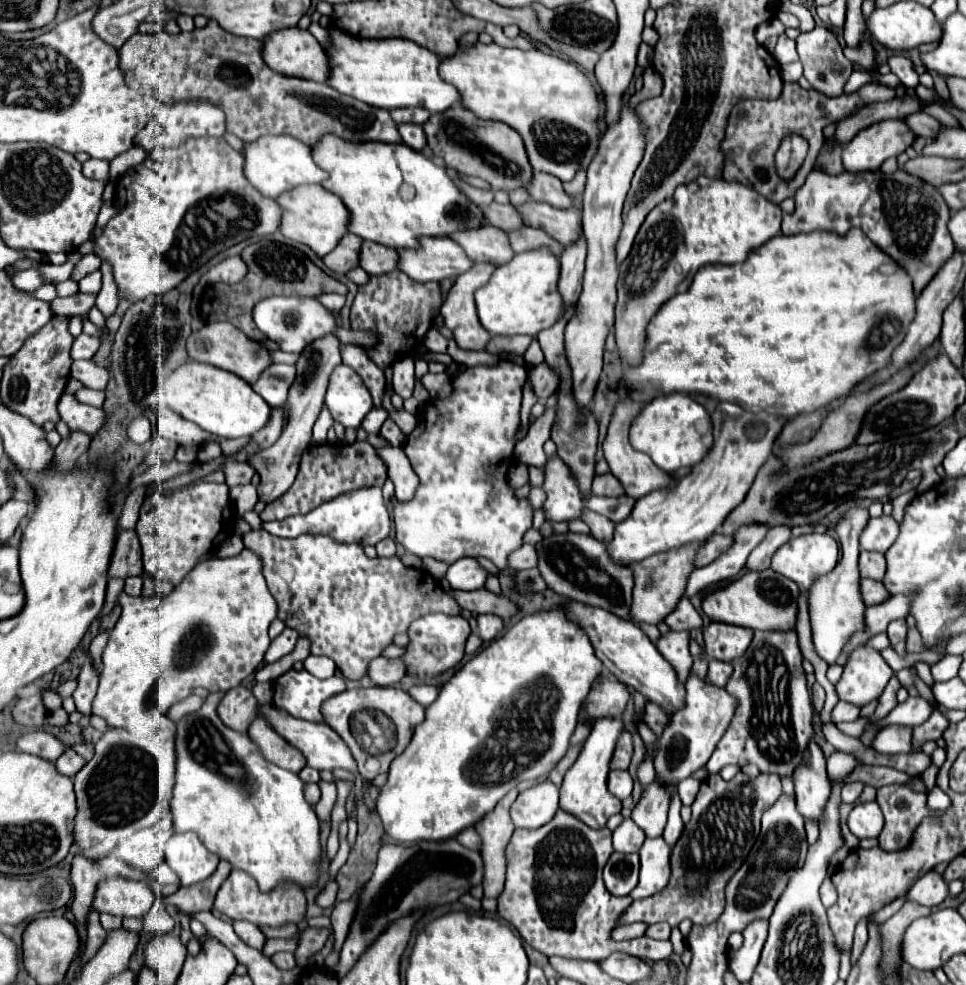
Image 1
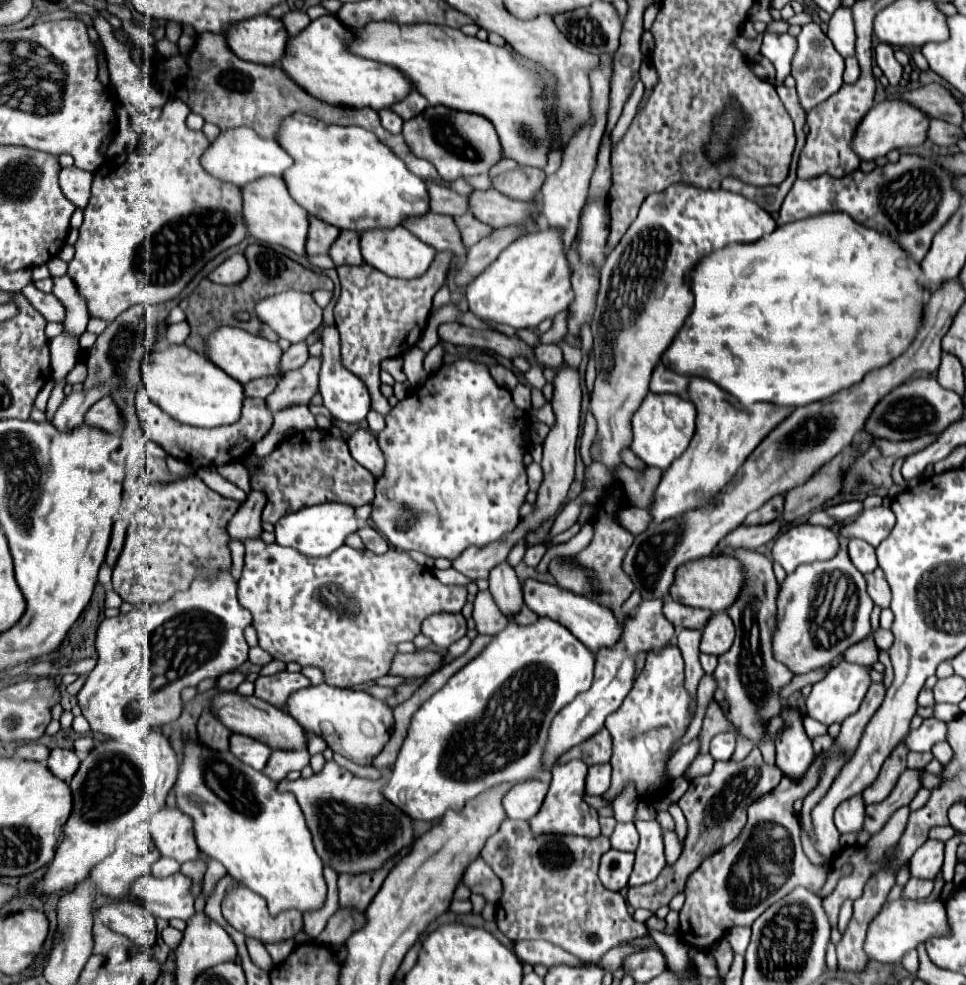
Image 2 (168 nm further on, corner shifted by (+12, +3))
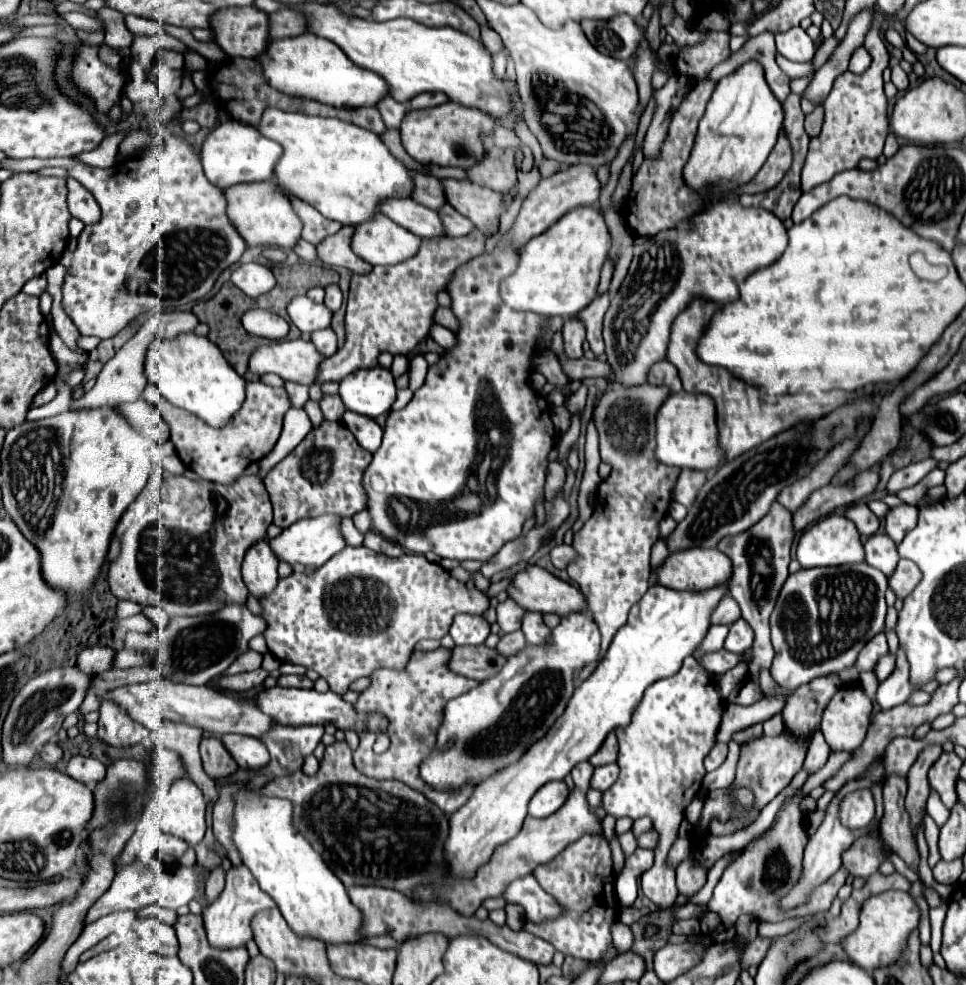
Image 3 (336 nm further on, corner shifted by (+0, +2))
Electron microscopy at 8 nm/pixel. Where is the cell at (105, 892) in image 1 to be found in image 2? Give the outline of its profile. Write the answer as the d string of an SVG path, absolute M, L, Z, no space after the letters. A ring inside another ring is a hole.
M118 900L116 904L108 904L108 906L100 908L96 912L96 918L102 924L106 924L110 930L126 936L128 940L132 940L134 944L138 944L142 948L152 948L156 944L156 936L158 936L156 920L154 920L154 916L146 908L140 908L140 902L120 902Z

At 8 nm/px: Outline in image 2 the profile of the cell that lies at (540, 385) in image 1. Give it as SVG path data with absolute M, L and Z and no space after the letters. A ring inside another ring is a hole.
M542 344L536 348L536 360L544 364L544 368L552 368L562 364L562 350L556 344Z

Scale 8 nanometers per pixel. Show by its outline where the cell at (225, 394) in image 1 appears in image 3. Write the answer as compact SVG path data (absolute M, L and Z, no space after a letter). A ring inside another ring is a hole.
M182 333L172 341L156 339L146 353L146 377L176 407L200 417L212 427L222 429L240 411L246 397L246 379L238 375L222 351L206 337Z

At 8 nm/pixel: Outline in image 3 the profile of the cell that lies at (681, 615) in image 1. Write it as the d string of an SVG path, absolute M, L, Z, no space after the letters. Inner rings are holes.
M726 595L710 615L712 625L732 625L732 621L736 619L740 619L740 607L730 595Z

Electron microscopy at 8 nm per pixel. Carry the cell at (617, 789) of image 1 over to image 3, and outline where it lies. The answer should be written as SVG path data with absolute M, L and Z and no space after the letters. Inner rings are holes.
M610 763L610 765L604 765L604 767L596 767L594 775L590 779L590 785L604 793L606 789L610 789L616 783L618 773L620 773L620 769L618 769L616 763Z

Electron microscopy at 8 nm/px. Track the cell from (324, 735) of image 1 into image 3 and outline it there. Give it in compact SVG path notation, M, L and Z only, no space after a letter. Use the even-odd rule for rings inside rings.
M158 679L158 681L118 687L114 691L108 691L104 697L120 703L126 709L126 713L142 725L152 723L154 717L164 717L170 721L196 725L216 737L222 737L226 733L262 737L272 727L276 727L276 721L272 717L268 717L266 713L262 713L262 709L258 707L258 703L254 699L234 699L234 697L230 697L226 693L218 693L206 685L196 687L196 685L182 685L182 683Z

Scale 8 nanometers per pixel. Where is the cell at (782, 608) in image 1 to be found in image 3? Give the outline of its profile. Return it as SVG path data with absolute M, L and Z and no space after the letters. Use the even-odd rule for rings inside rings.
M686 549L672 553L658 569L660 585L676 591L708 591L710 587L728 587L732 561L718 549Z

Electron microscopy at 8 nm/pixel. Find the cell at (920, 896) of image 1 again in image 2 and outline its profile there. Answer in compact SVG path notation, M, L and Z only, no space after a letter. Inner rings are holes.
M926 840L910 860L910 872L914 878L930 878L934 880L944 862L944 842Z

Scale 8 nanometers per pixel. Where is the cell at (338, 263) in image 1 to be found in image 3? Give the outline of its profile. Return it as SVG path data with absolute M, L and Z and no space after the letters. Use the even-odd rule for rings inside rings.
M292 197L292 205L294 205L294 211L298 213L298 217L304 223L302 239L306 239L312 245L318 245L322 239L326 239L328 235L334 235L336 231L342 229L340 223L322 217L312 205L308 205L308 203L304 203L304 201L296 199L296 197Z

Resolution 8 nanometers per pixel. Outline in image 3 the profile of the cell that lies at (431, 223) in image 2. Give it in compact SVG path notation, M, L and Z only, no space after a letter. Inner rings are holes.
M388 199L382 203L380 211L394 223L412 231L422 239L444 237L444 225L436 211L412 201L412 199Z

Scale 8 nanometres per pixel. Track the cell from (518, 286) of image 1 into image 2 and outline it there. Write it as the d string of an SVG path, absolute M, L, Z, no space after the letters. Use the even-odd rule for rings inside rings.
M542 228L514 240L466 290L470 312L482 320L494 320L514 328L532 328L558 312L568 310L574 300L570 284L572 268L564 254L562 230Z

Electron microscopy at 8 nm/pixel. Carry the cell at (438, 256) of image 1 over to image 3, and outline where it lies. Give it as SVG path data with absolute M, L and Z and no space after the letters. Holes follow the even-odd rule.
M384 215L356 225L352 249L370 265L396 265L412 259L422 239Z

